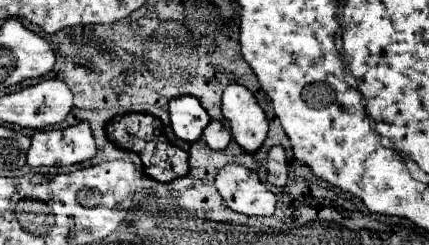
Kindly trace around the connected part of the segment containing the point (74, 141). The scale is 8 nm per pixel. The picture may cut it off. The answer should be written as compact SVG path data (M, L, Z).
M78 122L72 128L36 132L28 150L30 166L72 166L96 156L96 144L88 122Z

